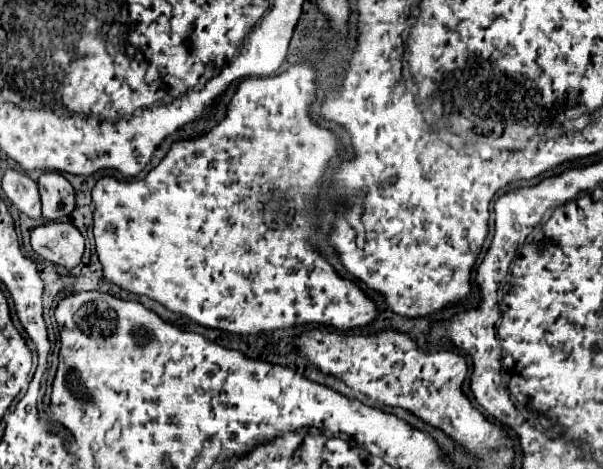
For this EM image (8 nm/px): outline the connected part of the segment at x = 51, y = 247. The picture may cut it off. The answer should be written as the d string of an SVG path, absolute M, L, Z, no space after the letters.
M58 221L34 227L30 245L36 255L66 269L80 265L84 253L84 237L70 221Z

